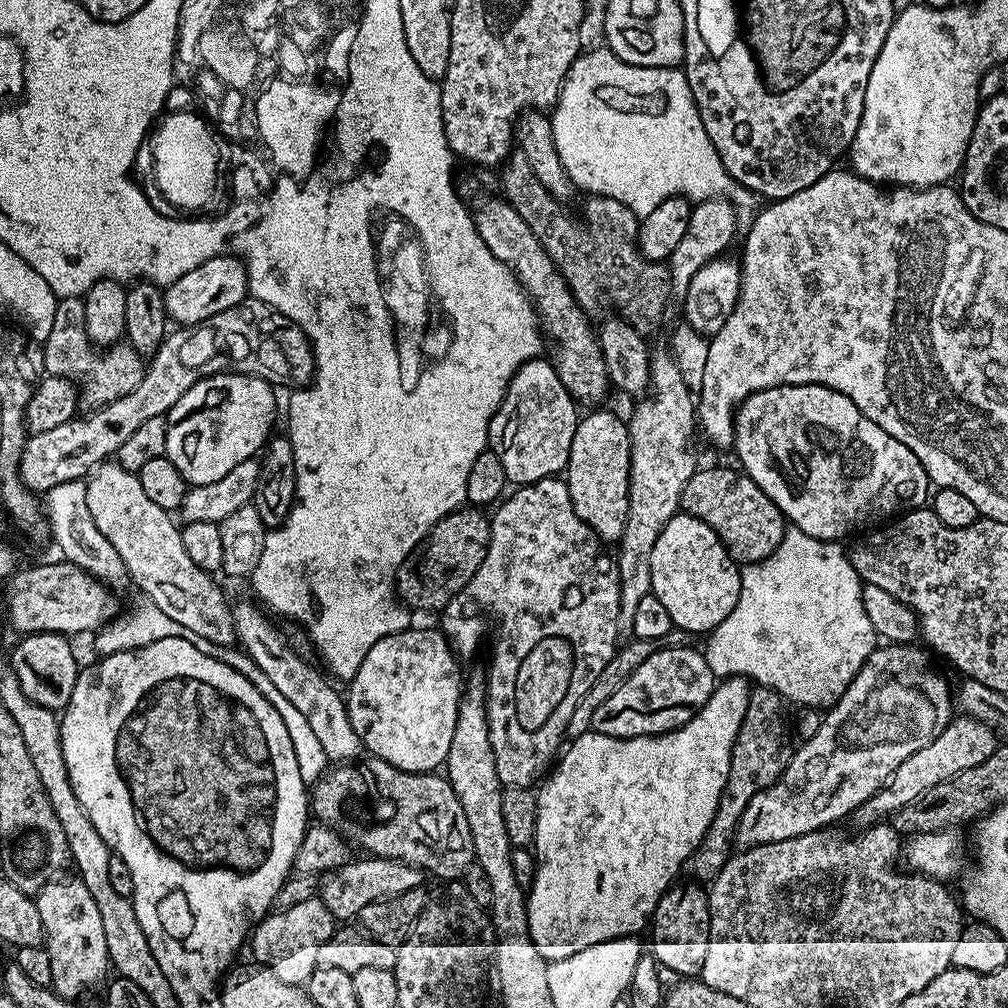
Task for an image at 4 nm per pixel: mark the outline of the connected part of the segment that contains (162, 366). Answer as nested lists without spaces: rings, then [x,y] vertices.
[[[245,298],[238,306],[230,306],[230,310],[222,310],[222,314],[214,314],[214,318],[206,318],[201,324],[180,326],[169,331],[164,337],[162,346],[147,361],[144,377],[126,398],[118,398],[118,402],[110,402],[106,406],[89,411],[79,418],[62,422],[55,430],[42,430],[42,434],[31,434],[22,450],[20,459],[20,477],[22,482],[32,492],[45,494],[59,483],[71,480],[84,480],[97,466],[115,457],[118,446],[143,426],[149,418],[164,416],[200,380],[219,372],[241,372],[243,376],[271,377],[271,372],[284,380],[296,384],[292,386],[307,386],[312,383],[316,371],[316,360],[312,356],[312,346],[304,331],[297,324],[290,322],[281,312],[273,312],[266,302]]]

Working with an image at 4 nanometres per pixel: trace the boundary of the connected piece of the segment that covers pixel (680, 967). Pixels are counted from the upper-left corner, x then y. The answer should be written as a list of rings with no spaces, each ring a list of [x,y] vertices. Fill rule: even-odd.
[[[687,882],[688,884],[673,883],[672,887],[665,892],[664,897],[658,902],[658,906],[652,911],[650,932],[652,928],[652,948],[650,954],[655,958],[661,969],[677,972],[680,978],[699,977],[702,966],[706,962],[706,950],[710,942],[710,914],[708,913],[708,893],[699,883]]]

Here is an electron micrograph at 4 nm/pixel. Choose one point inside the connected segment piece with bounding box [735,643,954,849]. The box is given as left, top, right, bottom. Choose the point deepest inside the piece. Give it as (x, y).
(894, 705)

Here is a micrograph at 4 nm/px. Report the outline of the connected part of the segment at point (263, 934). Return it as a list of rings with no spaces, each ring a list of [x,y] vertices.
[[[319,898],[298,902],[298,906],[273,910],[250,933],[251,959],[264,968],[274,970],[282,982],[307,985],[312,971],[317,968],[318,949],[322,942],[331,938],[333,931],[334,918]]]

